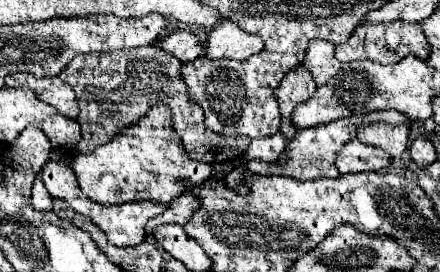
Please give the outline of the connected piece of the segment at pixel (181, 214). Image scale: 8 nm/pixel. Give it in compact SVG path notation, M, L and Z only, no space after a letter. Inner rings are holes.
M196 189L194 191L188 191L188 193L182 193L180 197L176 197L172 201L172 207L168 207L164 213L156 215L148 225L148 241L150 241L150 235L152 235L152 229L158 227L158 225L164 225L164 223L178 223L178 225L184 225L188 223L188 219L192 219L192 215L200 209L200 197L196 195Z

